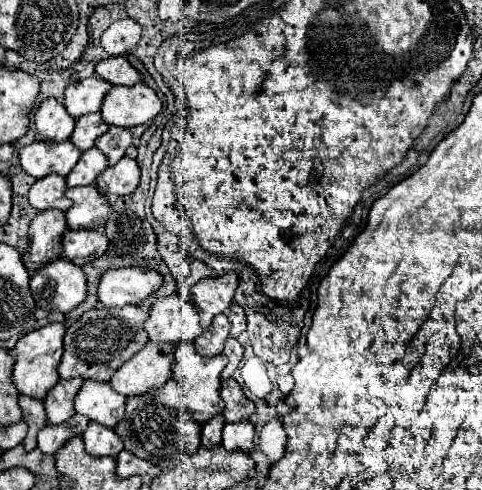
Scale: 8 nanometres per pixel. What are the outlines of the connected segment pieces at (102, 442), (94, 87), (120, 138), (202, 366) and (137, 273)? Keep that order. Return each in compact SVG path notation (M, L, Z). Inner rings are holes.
M89 423L89 427L83 433L85 451L93 457L117 457L117 453L123 451L123 441L117 437L113 429L105 429L97 423Z
M89 77L79 83L73 83L65 89L65 109L67 113L77 119L87 113L101 111L103 97L111 91L111 83L99 77Z
M111 127L105 135L101 135L95 143L95 147L99 151L103 151L103 155L107 157L109 165L115 165L123 155L125 149L133 143L133 135L129 129L121 129L121 127Z
M181 343L181 345L176 347L172 377L177 381L177 385L181 387L181 404L183 404L181 407L177 405L177 410L179 408L181 411L189 413L199 425L203 425L211 417L223 413L223 401L219 397L219 389L221 389L221 371L227 365L225 355L217 355L217 357L205 359L205 357L197 355L193 343Z
M125 267L125 269L109 269L99 283L99 301L105 307L123 307L127 303L139 305L145 301L149 295L153 295L159 287L163 285L163 277L153 271L153 269L143 269L143 267Z

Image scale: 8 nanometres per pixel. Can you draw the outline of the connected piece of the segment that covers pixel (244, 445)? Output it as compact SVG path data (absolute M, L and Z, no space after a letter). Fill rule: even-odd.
M249 421L241 423L227 423L223 427L223 447L227 451L245 451L249 453L253 449L255 439L255 427Z

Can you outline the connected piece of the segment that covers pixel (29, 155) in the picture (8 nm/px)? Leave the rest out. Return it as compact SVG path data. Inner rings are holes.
M35 141L19 149L21 167L25 169L25 173L29 173L35 179L41 179L51 173L65 177L75 167L79 157L81 151L71 141L63 141L63 143Z

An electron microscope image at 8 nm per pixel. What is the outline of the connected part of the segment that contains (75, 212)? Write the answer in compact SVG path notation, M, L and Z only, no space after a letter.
M93 185L67 189L67 197L73 201L71 209L65 213L69 229L93 229L107 223L111 205Z

